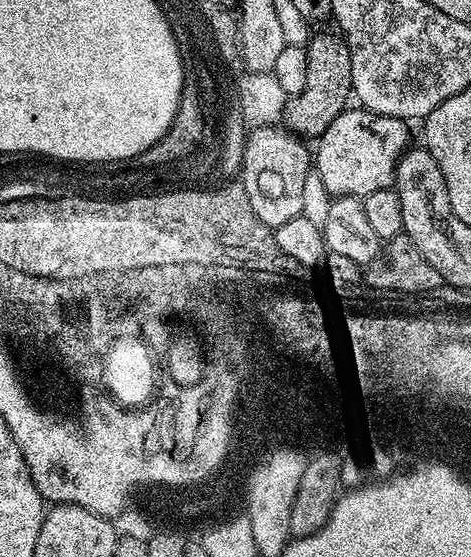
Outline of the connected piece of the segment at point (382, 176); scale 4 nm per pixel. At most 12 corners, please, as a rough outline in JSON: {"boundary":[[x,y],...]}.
{"boundary":[[347,107],[313,168],[335,197],[389,189],[407,122]]}

